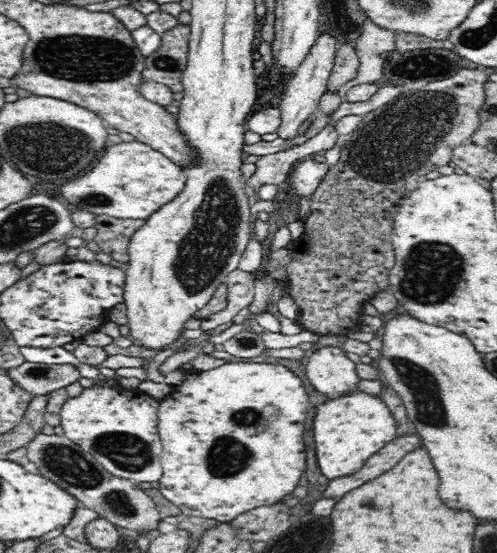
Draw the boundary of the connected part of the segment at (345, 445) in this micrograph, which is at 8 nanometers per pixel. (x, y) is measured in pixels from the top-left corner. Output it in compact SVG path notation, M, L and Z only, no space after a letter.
M357 390L335 400L327 399L318 406L313 428L317 463L323 476L330 481L361 470L373 454L377 454L396 437L397 423L379 396Z

